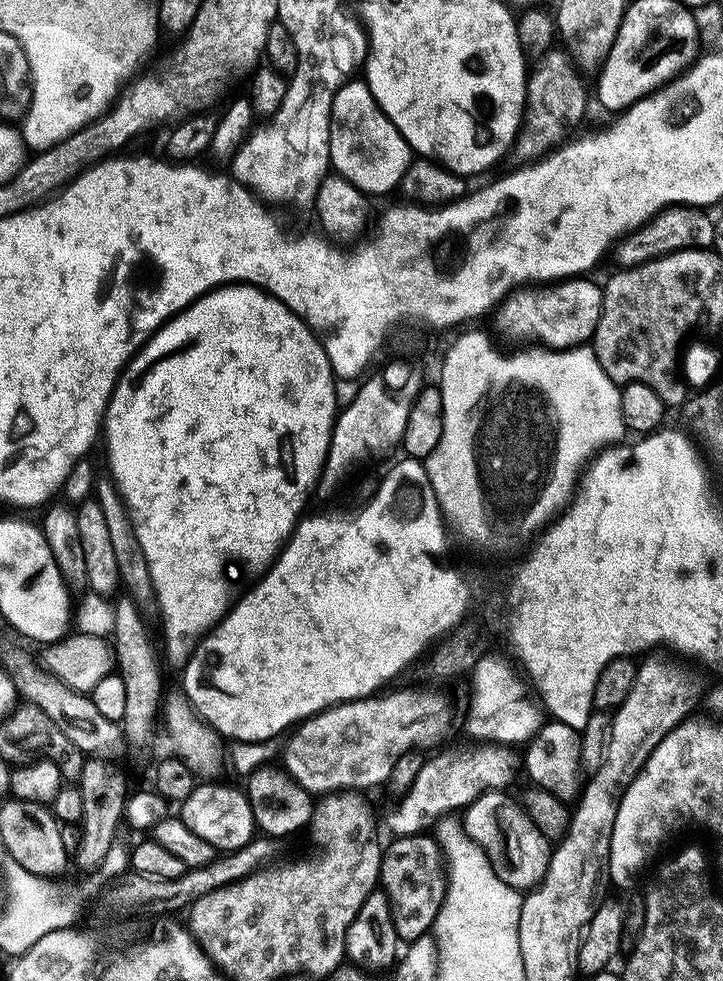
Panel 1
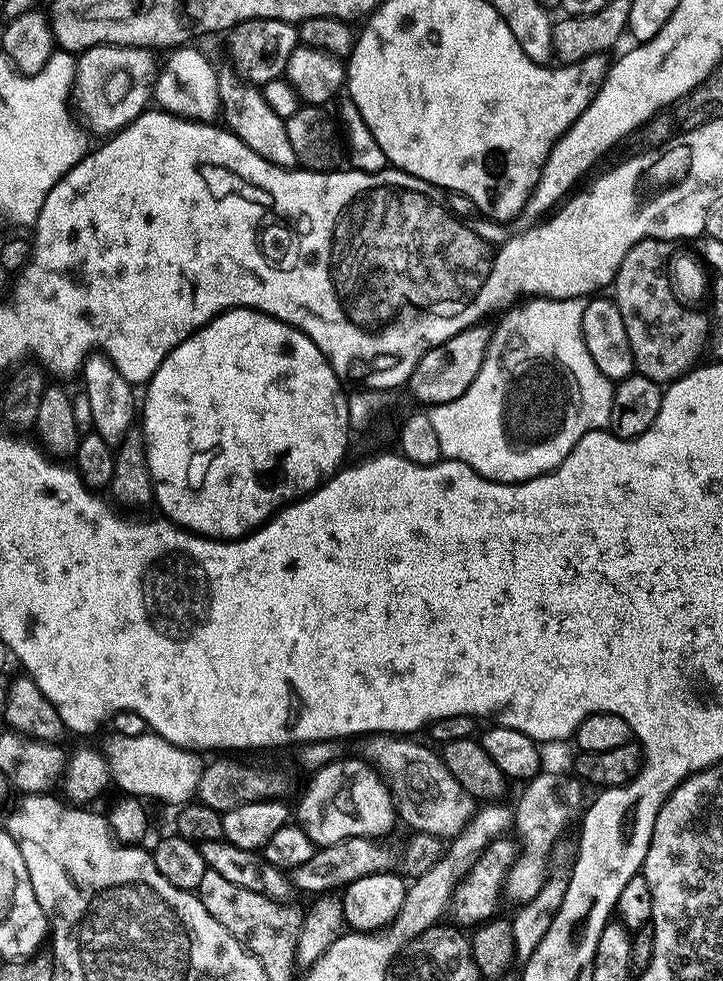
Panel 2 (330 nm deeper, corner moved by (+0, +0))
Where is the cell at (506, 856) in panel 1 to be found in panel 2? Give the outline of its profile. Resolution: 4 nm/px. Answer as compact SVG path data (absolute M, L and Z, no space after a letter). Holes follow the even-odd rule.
M372 734L363 741L363 759L380 773L392 795L397 817L409 824L413 833L425 832L441 838L457 836L470 822L477 801L446 770L439 751L431 752L416 738L401 738L396 734Z

